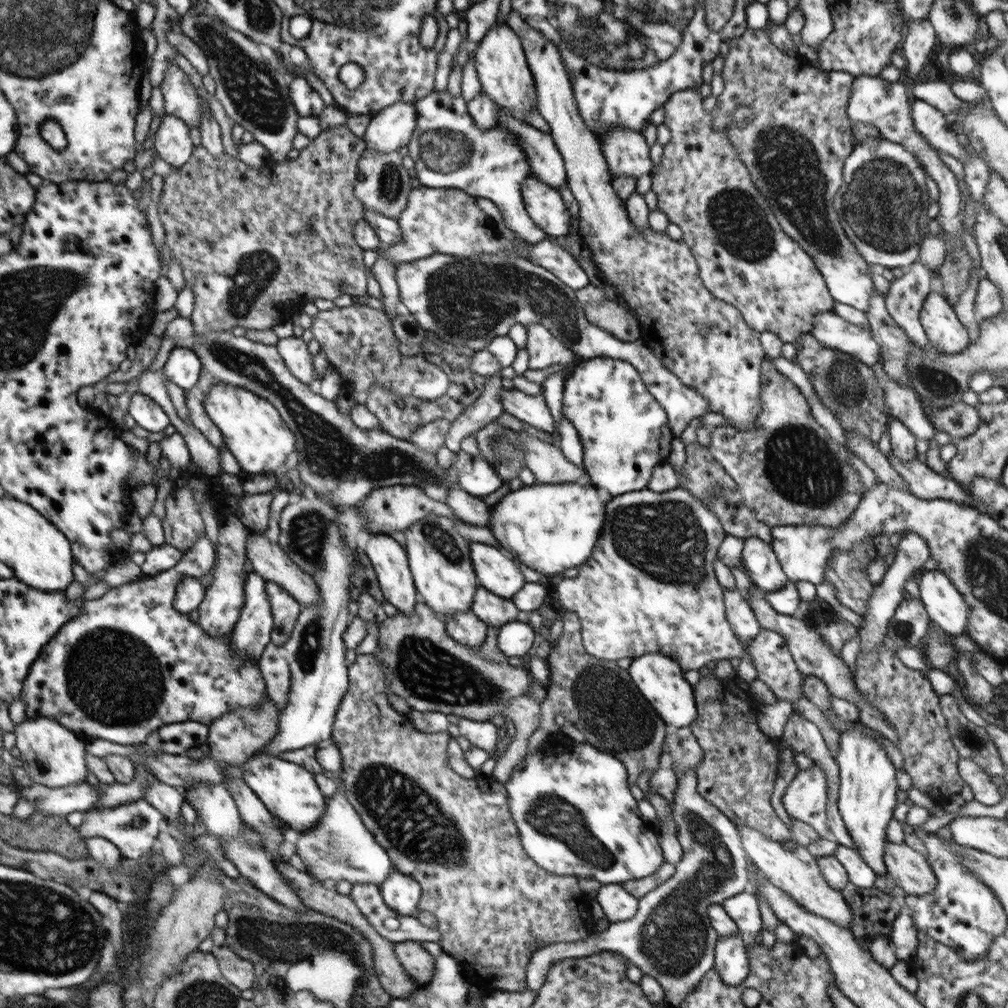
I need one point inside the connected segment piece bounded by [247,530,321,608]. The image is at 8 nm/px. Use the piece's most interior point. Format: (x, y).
(269, 561)

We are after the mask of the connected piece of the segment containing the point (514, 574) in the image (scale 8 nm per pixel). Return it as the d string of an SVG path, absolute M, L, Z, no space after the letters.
M481 542L469 543L477 583L496 596L512 599L527 583L520 568L502 549Z

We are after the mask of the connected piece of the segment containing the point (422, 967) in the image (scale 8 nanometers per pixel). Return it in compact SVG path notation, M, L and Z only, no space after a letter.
M420 942L394 943L396 958L405 973L415 982L425 984L430 981L435 970L435 958Z

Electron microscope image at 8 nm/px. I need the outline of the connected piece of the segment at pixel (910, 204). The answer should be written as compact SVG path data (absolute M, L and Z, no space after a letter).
M885 138L866 139L856 144L843 166L843 184L836 194L842 228L850 242L859 250L870 266L883 270L885 268L902 268L906 270L919 257L919 246L926 238L929 219L927 208L931 203L926 187L926 170L919 160L906 147L890 142Z

